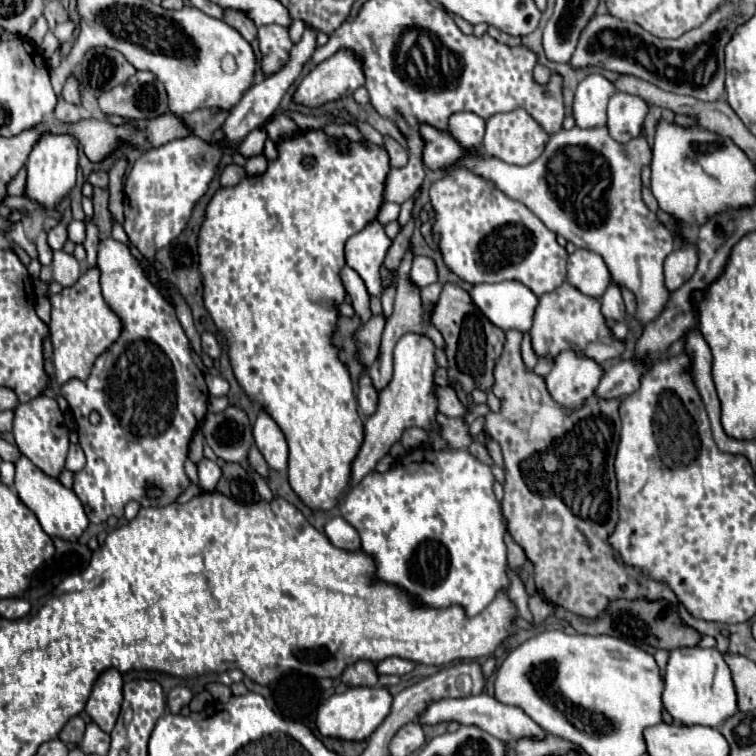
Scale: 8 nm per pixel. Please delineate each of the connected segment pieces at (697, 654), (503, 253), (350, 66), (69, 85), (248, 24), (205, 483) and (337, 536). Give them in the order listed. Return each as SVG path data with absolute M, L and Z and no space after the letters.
M677 648L669 654L667 670L665 670L665 688L663 688L663 706L673 716L675 722L683 726L711 726L719 728L727 718L737 712L737 694L731 680L731 670L725 664L721 652L717 648Z
M447 170L429 188L435 222L431 236L439 236L437 248L445 266L463 282L517 280L535 296L555 290L565 282L567 252L527 206L507 198L491 180L469 170Z
M341 50L317 64L293 92L293 102L317 108L325 102L351 96L359 86L365 84L363 68L357 56L349 50Z
M69 74L67 80L65 80L65 86L63 86L63 98L69 102L69 104L75 104L79 106L81 104L81 92L79 92L79 78L75 74Z
M225 10L225 22L233 26L247 42L253 42L257 38L257 26L243 14L235 10Z
M203 458L199 464L199 486L203 490L215 490L219 478L221 478L221 468L217 466L217 462Z
M333 516L329 518L329 522L325 524L325 534L329 538L329 542L341 550L347 552L357 552L361 548L359 542L359 534L357 530L343 518L343 516Z

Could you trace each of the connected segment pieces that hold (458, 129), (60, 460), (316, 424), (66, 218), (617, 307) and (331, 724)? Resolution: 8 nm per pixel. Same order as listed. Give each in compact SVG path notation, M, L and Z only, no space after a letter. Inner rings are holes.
M471 112L451 114L449 132L461 142L465 148L481 148L481 140L485 134L485 120Z
M39 396L39 398L33 398L31 402L19 404L15 408L13 436L15 436L15 444L21 450L21 454L25 454L41 472L45 472L51 478L61 476L61 472L65 470L65 456L67 456L67 448L69 448L69 438L67 438L63 414L61 414L55 398Z
M323 130L299 132L295 138L279 142L277 148L279 148L279 158L275 162L269 162L269 168L263 176L245 178L243 182L239 182L233 188L221 188L207 206L205 222L203 222L201 234L199 234L199 270L203 276L203 300L205 300L205 308L209 310L213 322L225 334L225 338L229 342L229 358L231 358L231 366L233 366L237 382L243 386L243 390L247 392L247 396L253 402L259 402L271 414L271 418L279 424L281 432L287 438L289 484L291 484L293 492L311 510L331 512L333 508L339 506L345 490L349 488L351 462L355 460L355 456L363 444L363 422L361 422L359 412L357 412L357 398L353 394L353 384L351 384L347 368L339 362L337 350L331 344L331 332L333 332L333 326L337 320L337 304L343 302L343 298L345 298L345 288L341 284L339 270L345 266L343 246L345 246L347 238L357 234L359 230L363 230L371 220L375 220L375 216L379 212L379 206L383 202L383 186L385 186L385 178L389 172L389 156L383 148L379 148L375 144L361 146L359 142L353 142L347 154L339 154L335 144L331 142L331 138ZM303 156L313 156L315 164L311 168L303 168L303 164L301 164Z
M69 207L63 212L63 218L59 224L57 224L49 234L47 234L47 244L51 246L51 250L61 250L61 248L63 248L63 244L65 244L65 240L68 239L67 225L72 220L70 209L71 208Z
M615 282L607 286L605 294L601 296L601 312L607 320L625 320L625 306L621 298L621 290Z
M347 688L343 694L333 694L329 700L325 700L315 718L315 726L321 732L321 736L327 738L339 738L339 740L349 740L349 742L363 742L367 740L375 728L385 720L391 708L391 694L385 688Z

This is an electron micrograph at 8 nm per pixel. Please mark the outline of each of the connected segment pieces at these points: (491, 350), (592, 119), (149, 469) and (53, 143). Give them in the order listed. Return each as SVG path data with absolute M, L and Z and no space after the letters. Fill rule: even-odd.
M445 284L439 302L433 308L431 314L431 324L441 332L443 340L445 340L445 354L449 358L449 366L447 366L447 374L449 374L449 382L451 386L459 384L461 388L455 390L461 404L467 408L467 396L479 388L483 392L489 392L495 384L495 376L493 376L493 368L495 362L499 358L499 354L503 352L503 344L505 344L505 332L499 330L497 326L493 326L471 302L469 294L465 290L461 290L455 284Z
M601 74L587 76L575 92L573 100L573 118L579 128L595 128L605 126L605 108L607 100L615 92L613 84Z
M105 238L99 242L97 266L101 270L101 290L109 307L121 318L123 332L119 340L95 360L95 366L87 380L71 378L59 386L61 396L69 402L69 408L77 422L79 446L87 456L85 468L75 474L73 492L81 500L89 522L99 524L109 516L123 516L123 508L129 500L137 500L141 506L167 506L189 486L185 474L185 460L193 432L199 426L195 414L197 406L207 406L207 384L203 372L191 358L189 340L183 334L179 318L175 318L175 308L161 296L161 292L147 280L139 260L129 252L129 248L115 238ZM91 412L101 414L101 424L89 424ZM147 486L161 490L161 496L149 498Z
M43 134L33 146L27 160L27 180L25 180L25 198L37 202L39 206L53 210L75 186L77 174L77 142L67 134Z

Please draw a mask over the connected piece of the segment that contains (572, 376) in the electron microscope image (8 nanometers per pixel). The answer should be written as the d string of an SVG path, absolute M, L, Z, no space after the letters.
M567 350L555 358L545 382L551 398L569 412L575 412L593 394L601 376L601 364Z

